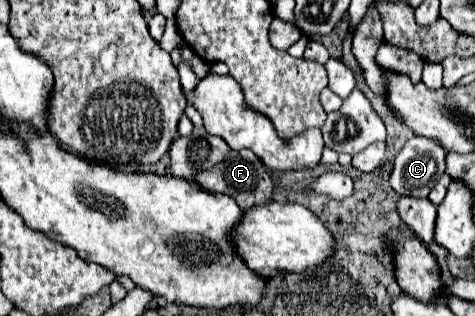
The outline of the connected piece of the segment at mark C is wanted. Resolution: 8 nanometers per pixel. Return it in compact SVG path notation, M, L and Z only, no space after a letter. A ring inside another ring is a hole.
M422 136L410 138L398 152L392 170L390 186L400 196L428 198L428 192L444 176L446 152Z

